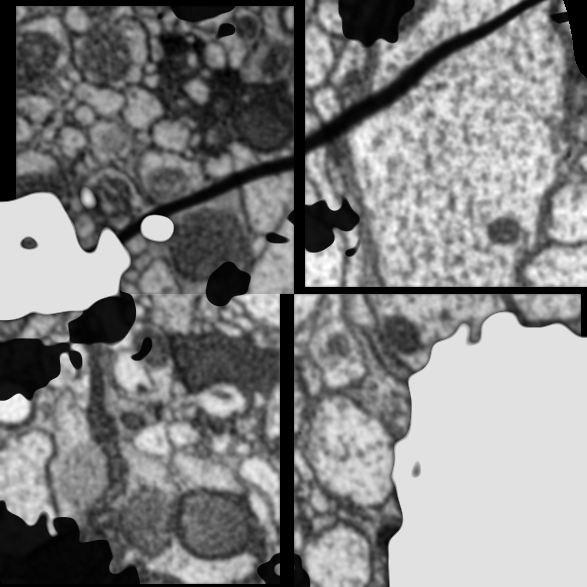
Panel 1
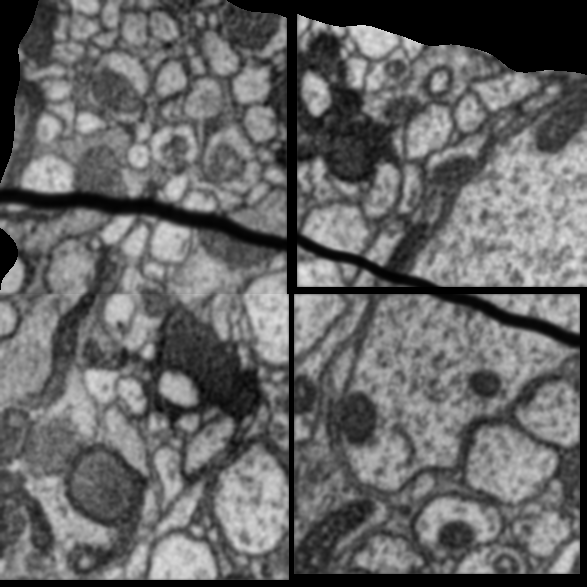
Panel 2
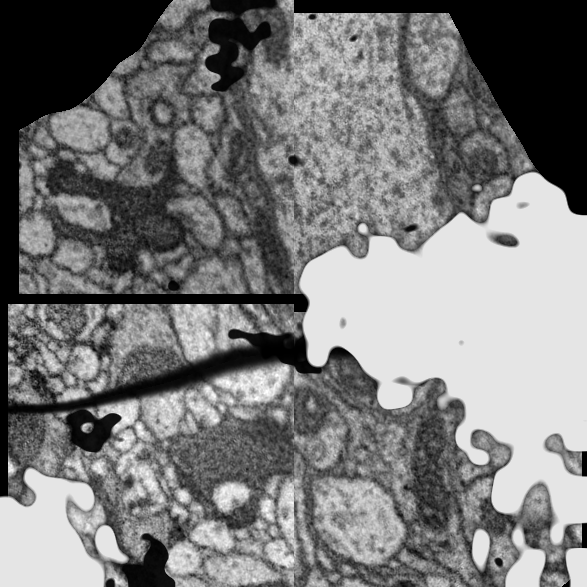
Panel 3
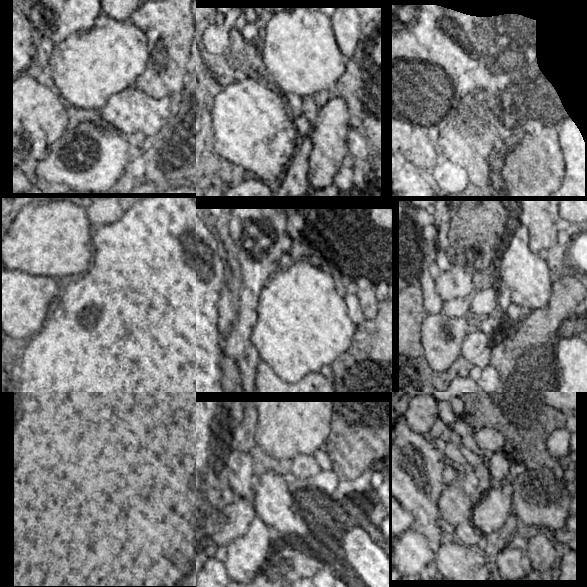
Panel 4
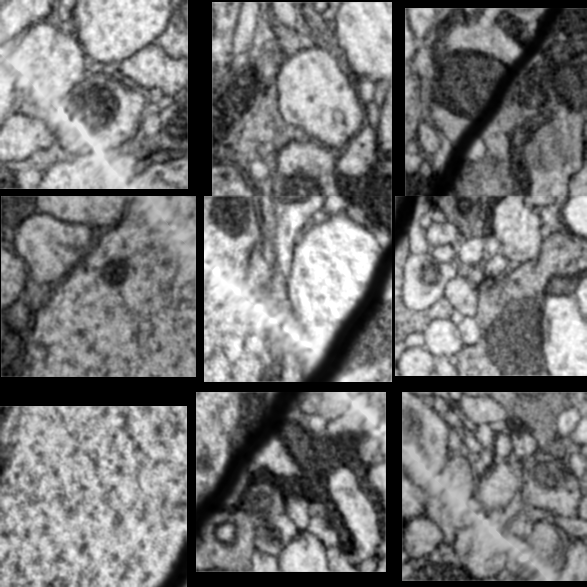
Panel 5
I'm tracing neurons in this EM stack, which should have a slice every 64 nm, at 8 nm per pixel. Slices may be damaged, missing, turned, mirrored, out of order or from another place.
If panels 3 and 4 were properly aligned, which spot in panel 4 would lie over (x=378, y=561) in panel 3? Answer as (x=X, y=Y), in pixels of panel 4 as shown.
(x=257, y=87)

